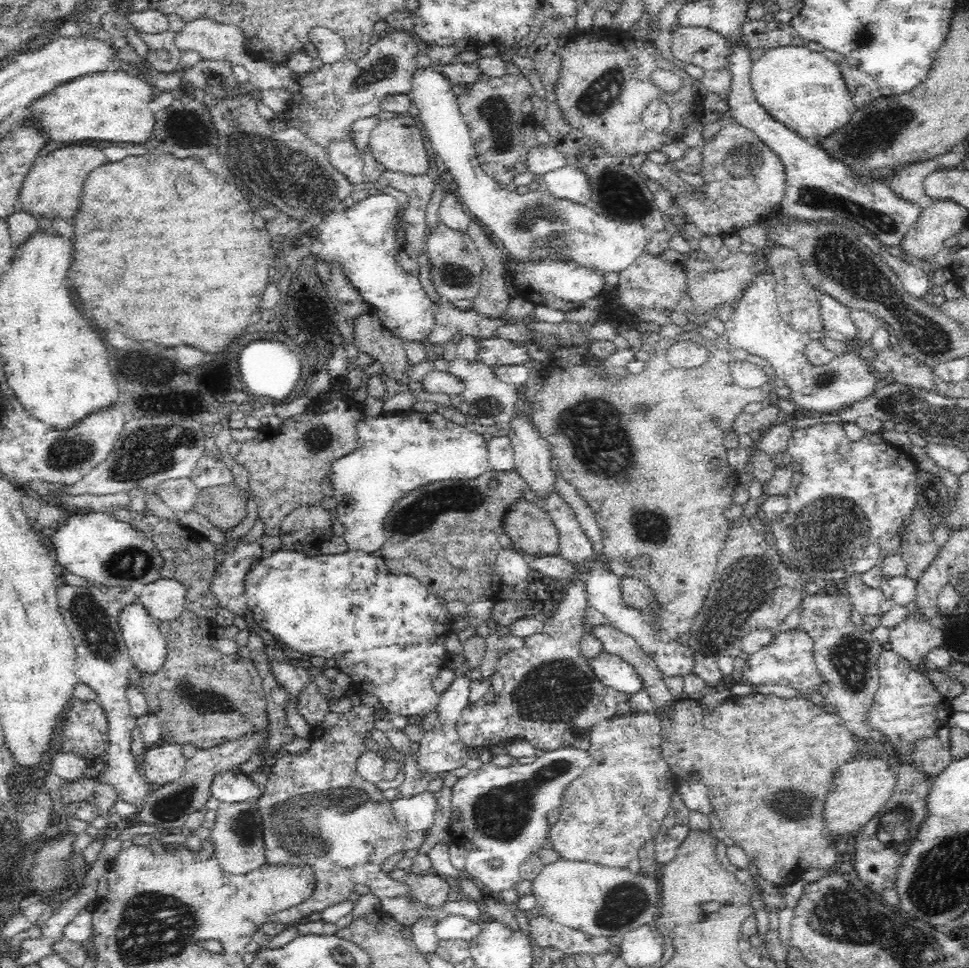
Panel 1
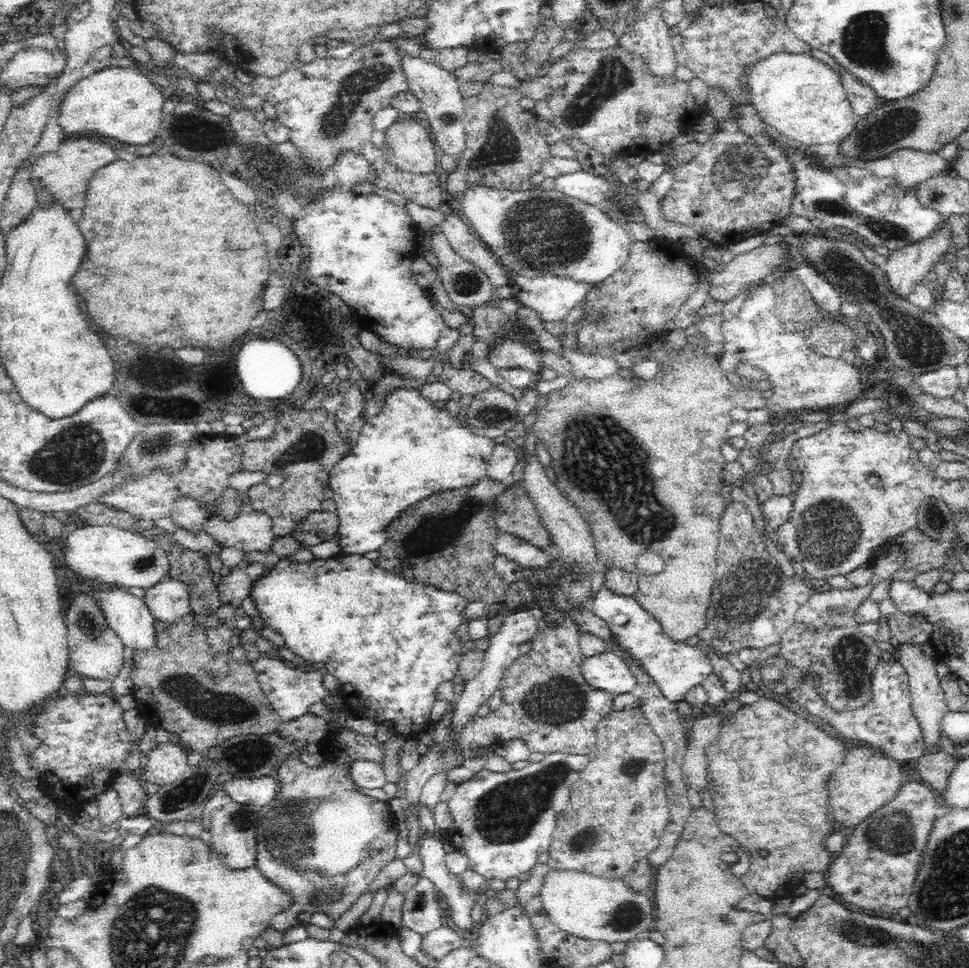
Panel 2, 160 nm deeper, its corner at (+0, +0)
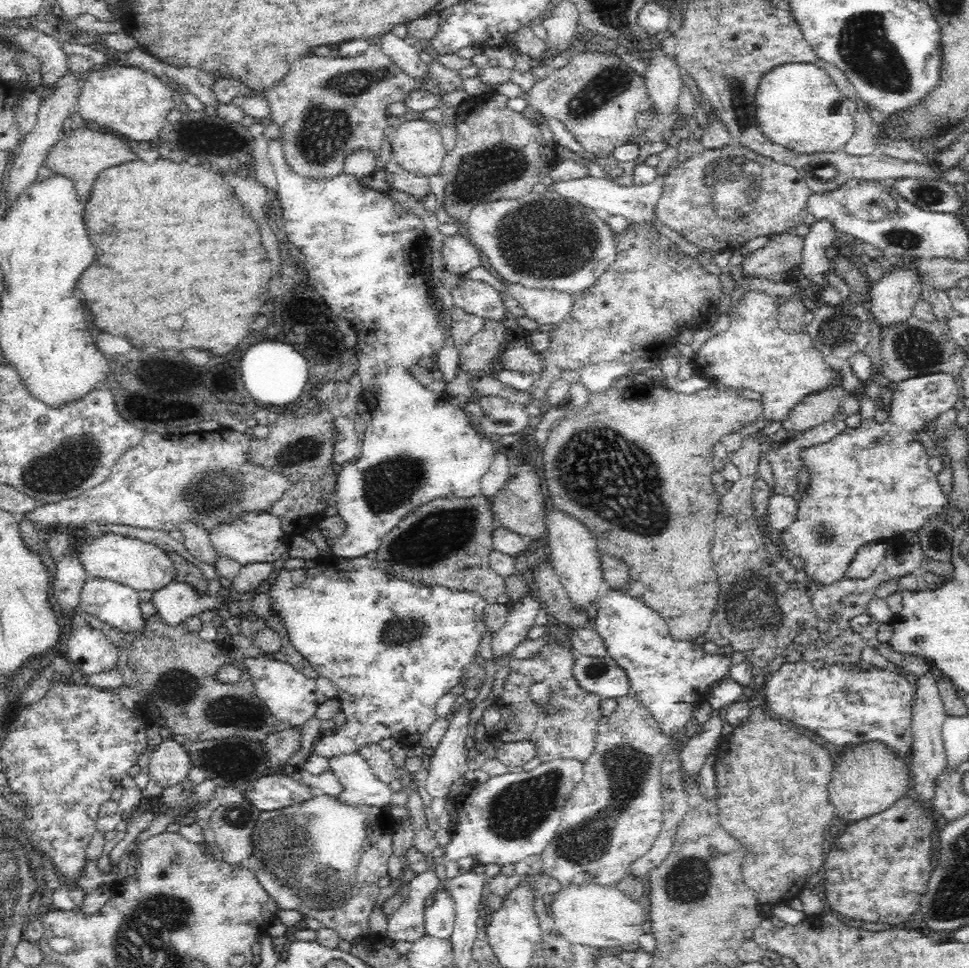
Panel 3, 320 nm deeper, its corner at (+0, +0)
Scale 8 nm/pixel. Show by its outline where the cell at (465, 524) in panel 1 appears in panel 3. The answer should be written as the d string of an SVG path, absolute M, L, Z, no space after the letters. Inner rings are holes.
M480 493L470 498L436 498L418 506L383 536L382 546L375 550L376 560L386 564L392 576L404 578L406 582L447 586L452 590L476 593L487 604L509 604L504 577L492 571L489 565L492 552L496 550L492 534L500 524L493 517L488 499ZM438 562L440 568L442 564L450 566L440 570L440 576L454 578L438 578Z

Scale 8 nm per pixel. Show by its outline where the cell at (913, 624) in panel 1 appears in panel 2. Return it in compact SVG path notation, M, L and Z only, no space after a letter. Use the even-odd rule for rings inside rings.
M900 642L895 649L892 649L893 655L898 662L906 669L909 676L910 690L912 693L912 711L922 723L924 729L924 745L928 751L942 750L942 743L940 737L942 734L941 722L944 716L950 715L949 707L945 699L945 692L941 687L941 680L936 673L936 659L930 658L928 654L922 652L922 643L916 642Z

